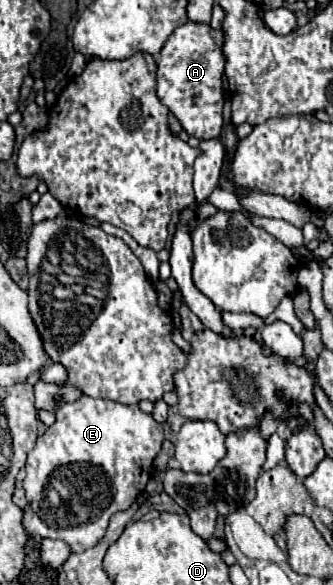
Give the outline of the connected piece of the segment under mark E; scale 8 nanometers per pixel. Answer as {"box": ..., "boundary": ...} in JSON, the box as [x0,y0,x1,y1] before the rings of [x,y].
{"box":[23,396,163,552],"boundary":[[[81,396],[79,400],[57,408],[55,414],[57,420],[37,438],[35,448],[27,454],[23,488],[29,506],[25,508],[23,526],[33,536],[57,538],[67,542],[73,552],[81,552],[97,546],[107,532],[109,518],[119,510],[127,510],[145,490],[153,470],[153,458],[163,444],[163,426],[157,424],[151,414],[141,412],[139,406],[125,406],[89,396]]]}

